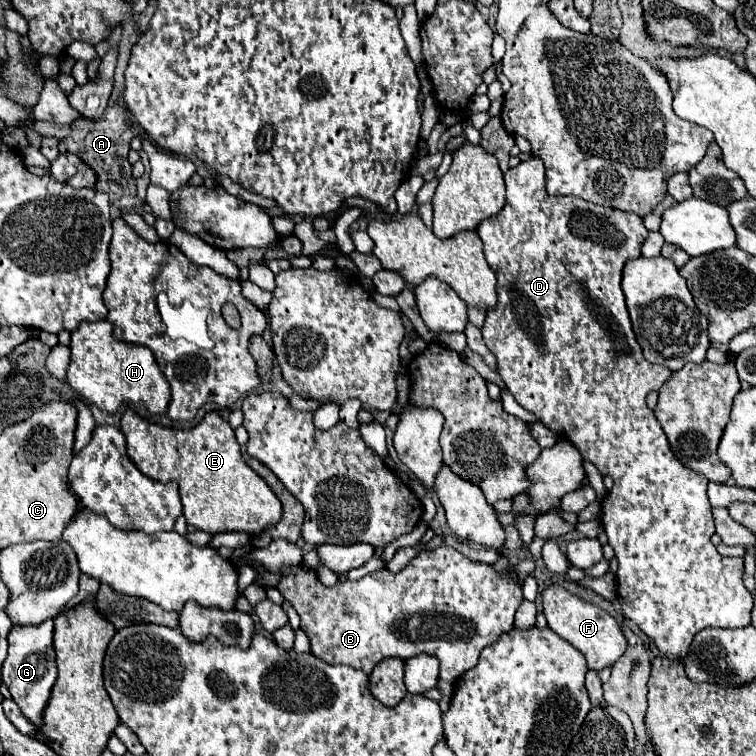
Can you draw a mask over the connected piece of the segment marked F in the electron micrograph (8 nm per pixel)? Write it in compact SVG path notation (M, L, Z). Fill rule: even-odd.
M551 585L543 591L543 613L545 613L549 629L555 631L559 637L563 637L567 643L571 643L575 649L579 649L585 655L587 667L591 671L601 671L605 667L615 665L615 661L625 651L627 641L621 633L619 623L611 615L607 615L603 609L581 601L579 597L567 593L559 585Z

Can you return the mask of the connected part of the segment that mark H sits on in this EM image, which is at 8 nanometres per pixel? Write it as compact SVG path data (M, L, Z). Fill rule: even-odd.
M109 321L81 323L71 333L71 363L67 369L67 383L89 403L101 411L115 413L121 405L135 401L151 415L167 413L171 401L171 387L163 371L155 363L153 353L147 347L117 341L113 337L113 325Z

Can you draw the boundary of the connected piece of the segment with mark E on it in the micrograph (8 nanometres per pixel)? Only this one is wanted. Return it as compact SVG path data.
M127 409L121 419L121 431L127 437L127 455L143 475L179 485L183 517L191 527L211 535L223 531L261 535L267 527L281 521L281 501L243 461L235 431L219 413L207 413L197 427L183 431L149 423L133 409Z

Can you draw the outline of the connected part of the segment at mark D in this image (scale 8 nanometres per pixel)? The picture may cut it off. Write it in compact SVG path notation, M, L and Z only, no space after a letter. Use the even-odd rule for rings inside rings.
M531 157L531 159L523 161L519 167L509 169L505 173L505 185L507 185L505 207L497 215L481 221L481 225L477 227L477 233L483 241L483 251L485 251L487 263L497 275L497 297L499 297L497 305L487 311L487 319L485 319L485 325L483 325L485 345L497 357L497 373L501 375L507 389L513 393L515 401L521 407L525 407L527 411L531 411L539 419L539 423L543 423L551 431L559 433L561 437L569 439L581 451L581 457L585 461L591 461L603 475L613 477L615 485L607 493L607 497L603 499L603 529L605 529L605 533L609 537L609 545L615 549L615 555L617 555L617 561L619 561L617 595L619 595L623 615L629 617L633 623L637 623L639 629L657 645L657 649L661 653L677 655L677 659L683 659L685 653L689 651L689 645L691 645L695 633L699 633L701 629L707 629L707 627L733 629L733 627L749 625L751 623L751 609L753 609L753 595L743 585L743 559L741 557L729 557L729 559L721 557L717 553L715 545L711 543L711 535L715 533L715 523L713 523L713 515L711 515L711 503L709 503L709 497L707 497L707 483L709 481L705 481L705 477L701 477L699 473L691 471L689 467L681 465L675 459L655 413L645 403L647 393L653 391L653 389L661 389L661 385L671 375L671 371L667 367L653 365L643 357L641 347L639 347L639 343L635 339L635 333L631 329L629 313L627 313L627 307L625 307L625 297L623 297L623 291L621 291L623 265L625 265L627 259L637 259L641 255L641 245L647 239L647 229L643 225L643 219L635 213L605 209L605 207L589 203L581 197L551 197L551 195L547 195L547 191L545 191L545 167L543 167L543 161L537 159L537 157ZM615 325L619 327L617 333L621 337L621 349L619 351L617 351L617 343L615 343L615 331L611 329Z

